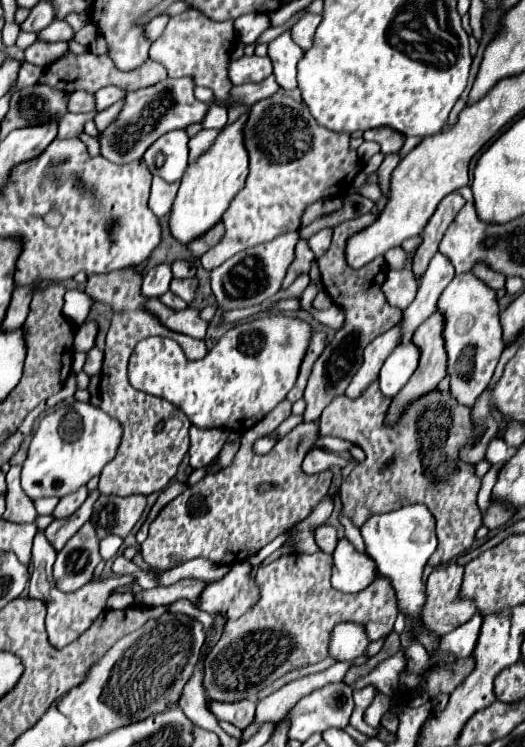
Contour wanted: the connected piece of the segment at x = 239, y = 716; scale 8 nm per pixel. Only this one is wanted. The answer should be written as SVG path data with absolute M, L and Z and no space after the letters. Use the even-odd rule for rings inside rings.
M254 699L252 701L236 701L236 703L212 701L210 709L212 709L212 713L216 715L218 721L228 721L228 723L236 725L240 731L244 731L254 721L256 701Z

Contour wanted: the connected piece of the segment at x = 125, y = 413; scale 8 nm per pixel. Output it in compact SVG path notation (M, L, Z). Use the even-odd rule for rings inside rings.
M124 267L120 271L112 271L106 275L92 275L86 281L86 293L94 301L110 305L114 311L106 335L104 367L102 367L102 381L100 381L100 397L102 397L100 409L122 423L124 437L114 461L104 467L98 489L104 495L118 495L118 497L128 497L136 493L140 495L160 493L176 475L178 465L182 463L188 451L188 417L165 399L142 391L130 391L128 359L136 343L146 337L158 335L178 341L178 345L182 347L188 359L202 359L208 353L206 343L202 339L192 339L188 335L180 335L180 333L172 333L170 329L164 329L158 317L144 307L148 297L140 293L140 285L142 285L142 273L136 271L134 267ZM158 421L164 421L164 429L160 433L154 433Z

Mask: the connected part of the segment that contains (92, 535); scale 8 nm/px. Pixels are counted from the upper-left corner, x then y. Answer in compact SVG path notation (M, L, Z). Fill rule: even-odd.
M84 523L58 553L54 563L56 587L66 593L80 589L94 579L94 569L100 561L96 531L90 523Z

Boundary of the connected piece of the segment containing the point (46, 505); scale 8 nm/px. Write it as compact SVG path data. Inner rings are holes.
M36 499L36 501L32 501L34 503L34 507L36 507L36 513L38 515L52 515L52 511L54 511L54 507L58 505L58 499Z

